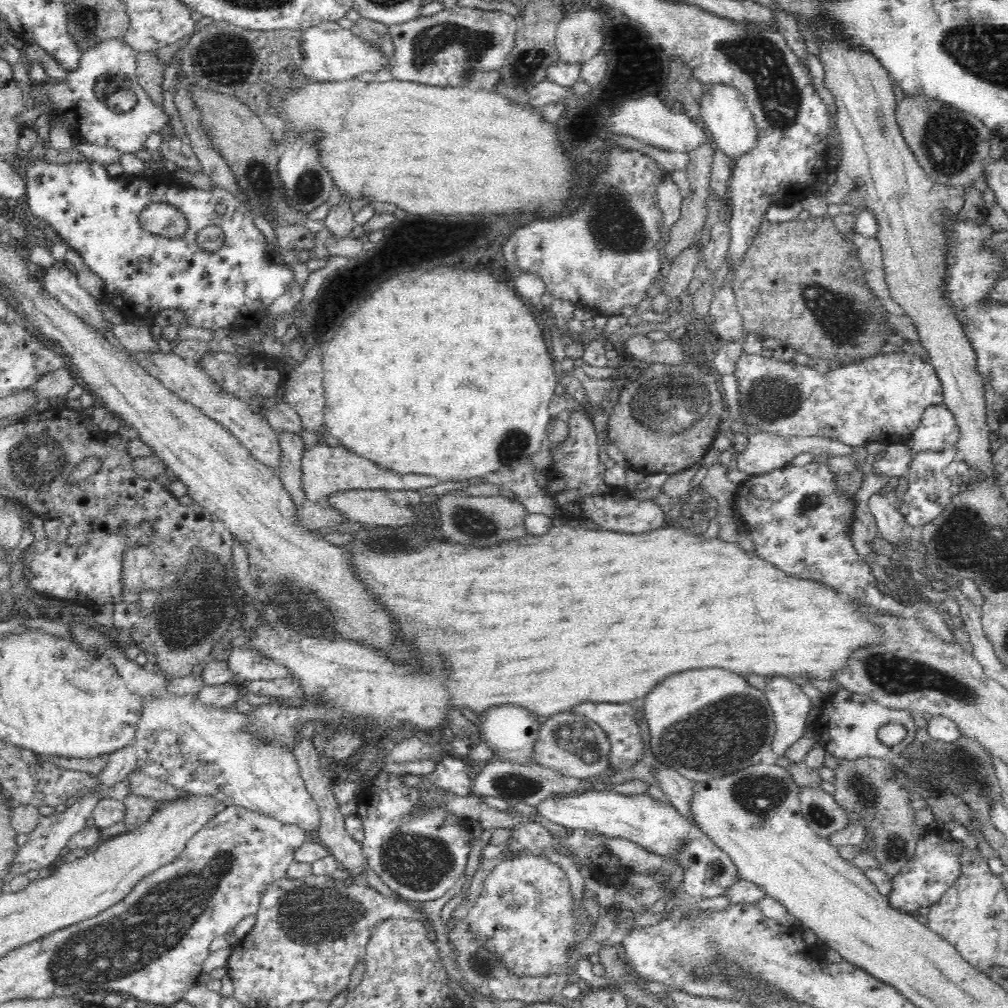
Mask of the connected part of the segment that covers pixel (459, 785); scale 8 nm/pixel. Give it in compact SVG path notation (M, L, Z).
M443 757L437 762L436 768L432 774L424 776L434 785L441 788L447 788L452 793L461 796L472 794L473 780L466 773L468 763L456 757Z

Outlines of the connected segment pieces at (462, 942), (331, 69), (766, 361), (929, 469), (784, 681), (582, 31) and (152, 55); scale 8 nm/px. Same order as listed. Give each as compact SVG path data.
M449 921L449 939L453 940L456 949L458 949L458 963L460 963L459 970L463 974L463 978L475 988L478 993L482 995L490 996L491 999L498 1000L518 1000L525 1004L547 1002L554 995L558 995L563 987L566 985L567 977L562 975L558 977L556 975L550 975L544 977L518 977L508 973L504 969L503 964L493 958L485 948L481 948L475 940L472 940L472 933L469 931L467 922L455 926L453 922Z
M328 20L318 25L310 26L304 31L302 36L302 53L304 53L304 62L302 72L308 80L313 82L342 82L351 79L357 79L364 72L385 72L391 73L394 70L393 54L386 54L375 42L356 34L353 29L342 28L337 20Z
M890 349L861 363L830 370L820 374L806 365L784 362L774 357L746 355L739 360L736 375L739 380L740 402L746 419L760 429L780 436L822 436L848 447L878 442L883 445L908 445L930 406L943 404L943 386L935 368L926 360Z
M946 446L940 451L927 450L915 454L912 470L907 476L909 485L905 491L903 503L900 505L900 512L916 528L934 520L954 496L968 488L970 474L956 446Z
M786 676L771 678L765 692L777 724L771 749L776 756L787 757L790 747L806 732L812 708L810 698Z
M595 9L567 13L557 24L557 54L562 61L584 63L604 46L604 17Z
M140 50L136 52L136 56L138 83L153 98L153 101L162 107L161 84L169 64L164 64L164 60L160 60L156 50Z

